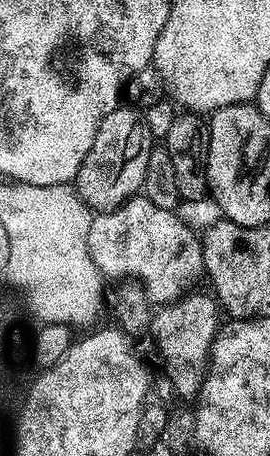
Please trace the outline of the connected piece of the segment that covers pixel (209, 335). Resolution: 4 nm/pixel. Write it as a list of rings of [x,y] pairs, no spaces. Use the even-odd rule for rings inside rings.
[[[191,291],[177,301],[164,304],[163,309],[151,318],[150,335],[155,336],[163,369],[179,397],[198,398],[203,381],[207,378],[207,367],[211,355],[211,344],[215,342],[221,328],[219,313],[221,305],[210,292]]]

